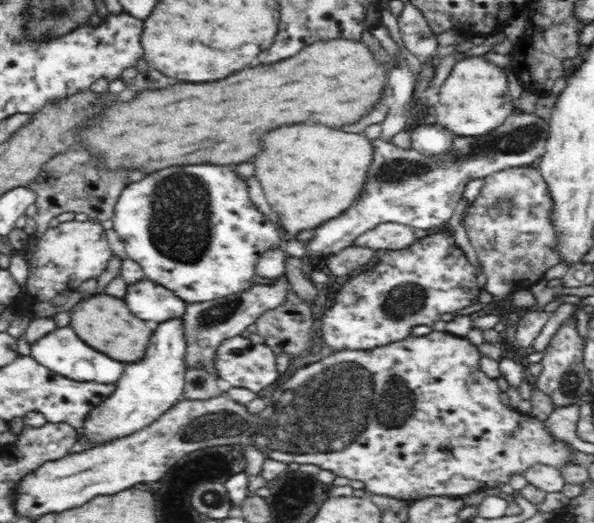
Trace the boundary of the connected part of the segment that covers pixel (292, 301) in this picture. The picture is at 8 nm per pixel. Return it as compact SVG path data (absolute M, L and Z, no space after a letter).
M293 291L286 295L286 301L282 305L266 310L256 321L257 333L264 337L264 344L276 356L280 355L280 353L286 353L290 359L309 348L310 341L314 336L312 323L314 321L312 320L312 311L309 305Z

